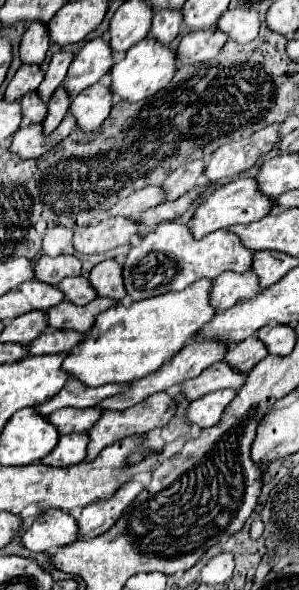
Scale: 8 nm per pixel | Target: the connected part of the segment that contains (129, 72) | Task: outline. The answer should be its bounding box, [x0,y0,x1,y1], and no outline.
[110,37,176,101]

